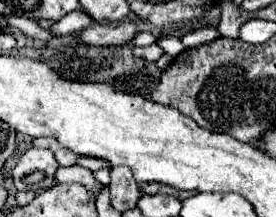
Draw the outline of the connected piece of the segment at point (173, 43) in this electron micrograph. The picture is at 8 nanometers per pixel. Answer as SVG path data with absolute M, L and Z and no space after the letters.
M166 36L164 39L158 41L157 45L172 58L175 58L180 52L186 49L181 40L174 36Z

